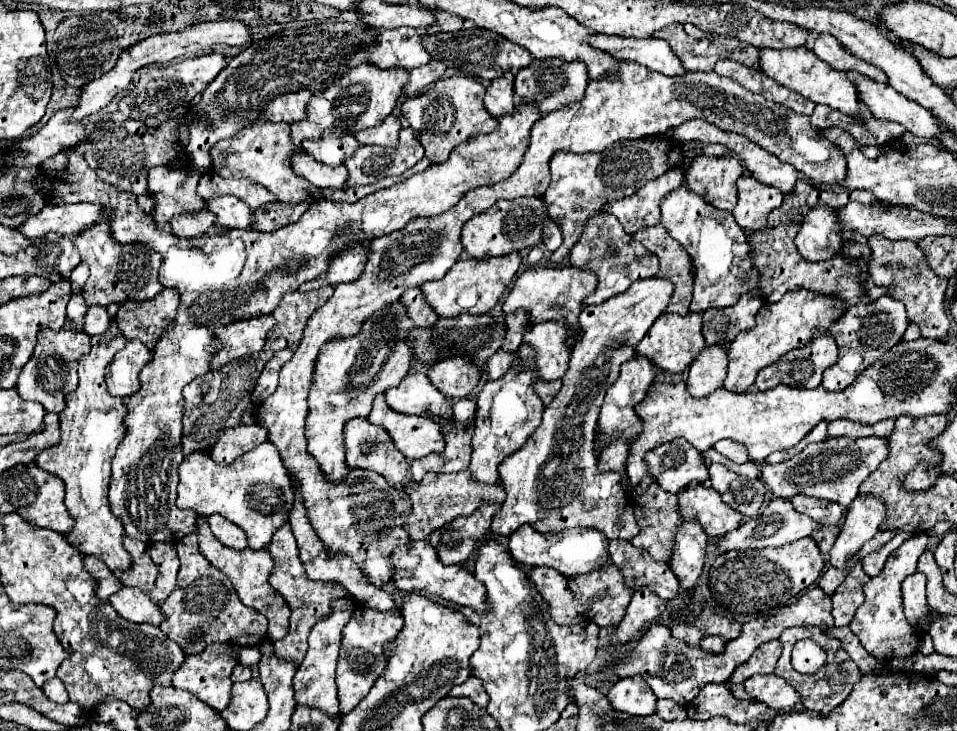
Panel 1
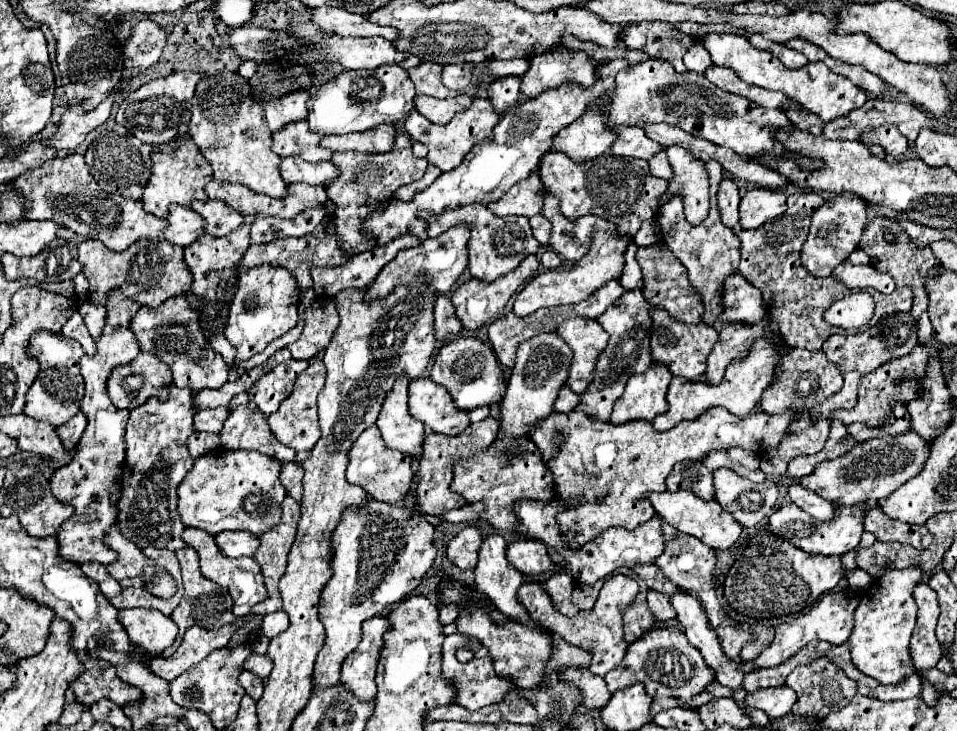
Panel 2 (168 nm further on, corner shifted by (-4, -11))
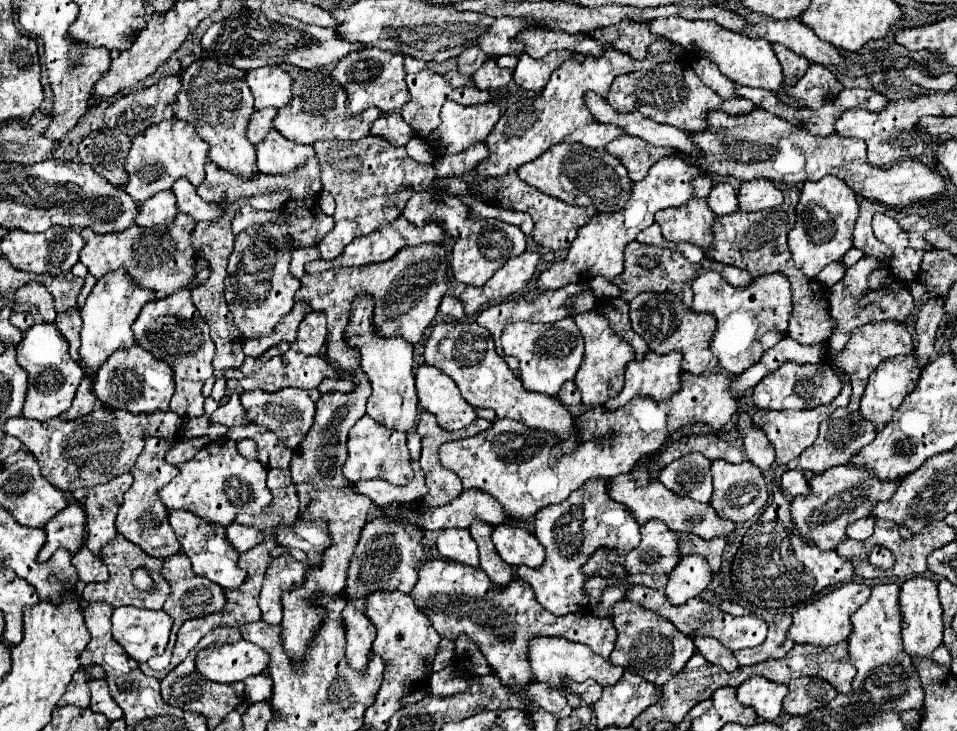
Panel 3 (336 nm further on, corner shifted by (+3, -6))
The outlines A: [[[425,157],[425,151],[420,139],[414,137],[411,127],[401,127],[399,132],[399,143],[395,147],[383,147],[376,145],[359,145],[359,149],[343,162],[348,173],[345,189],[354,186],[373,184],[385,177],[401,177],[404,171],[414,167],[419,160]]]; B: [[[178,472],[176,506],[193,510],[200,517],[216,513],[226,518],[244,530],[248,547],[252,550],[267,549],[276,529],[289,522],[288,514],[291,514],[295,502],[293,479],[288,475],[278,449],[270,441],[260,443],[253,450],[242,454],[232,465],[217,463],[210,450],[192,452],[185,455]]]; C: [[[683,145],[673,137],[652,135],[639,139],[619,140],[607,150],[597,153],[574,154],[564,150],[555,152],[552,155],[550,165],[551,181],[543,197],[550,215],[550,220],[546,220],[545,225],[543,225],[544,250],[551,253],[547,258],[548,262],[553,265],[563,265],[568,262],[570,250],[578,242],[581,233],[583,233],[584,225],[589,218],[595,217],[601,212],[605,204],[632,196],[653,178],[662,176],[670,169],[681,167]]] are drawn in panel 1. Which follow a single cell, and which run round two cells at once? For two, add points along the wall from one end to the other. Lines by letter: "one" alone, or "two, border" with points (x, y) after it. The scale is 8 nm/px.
A: one
B: one
C: two, border (550, 220), (559, 227), (562, 235), (561, 244), (551, 253)

